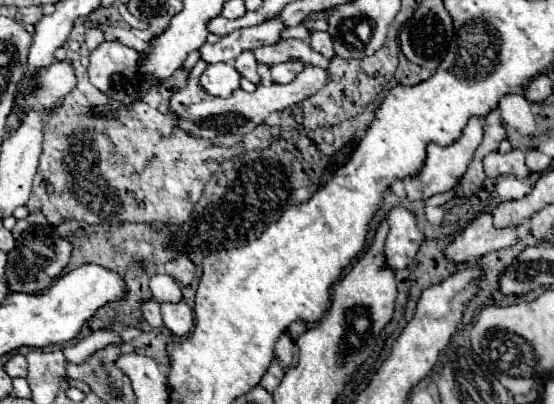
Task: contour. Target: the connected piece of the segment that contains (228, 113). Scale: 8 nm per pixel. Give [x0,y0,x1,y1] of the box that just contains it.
[171,60,329,138]

